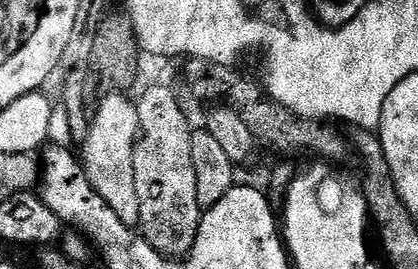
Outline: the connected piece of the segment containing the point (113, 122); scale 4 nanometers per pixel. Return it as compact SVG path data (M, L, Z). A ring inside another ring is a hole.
M113 93L104 96L94 113L92 128L88 131L88 140L84 143L82 162L85 173L88 175L90 185L96 187L100 194L118 213L118 217L129 225L140 222L140 202L138 201L138 189L134 179L134 153L136 152L136 141L140 138L140 113L135 102L128 100L129 96L124 93Z

